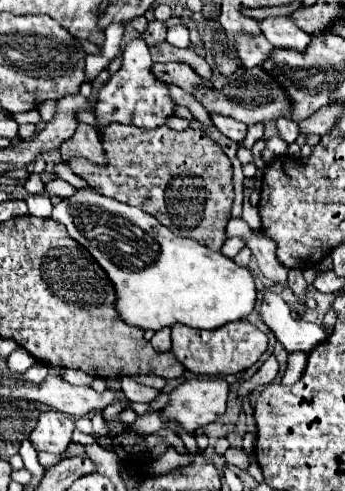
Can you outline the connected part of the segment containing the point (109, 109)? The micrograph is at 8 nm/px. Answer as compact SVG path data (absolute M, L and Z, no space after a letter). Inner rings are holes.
M131 39L127 47L123 49L123 65L121 69L105 83L105 87L99 91L97 103L95 103L95 115L99 121L99 127L105 127L107 123L127 123L137 125L143 129L165 125L165 117L173 115L175 103L169 97L167 87L157 81L151 75L151 55L147 49L147 43L143 39Z

